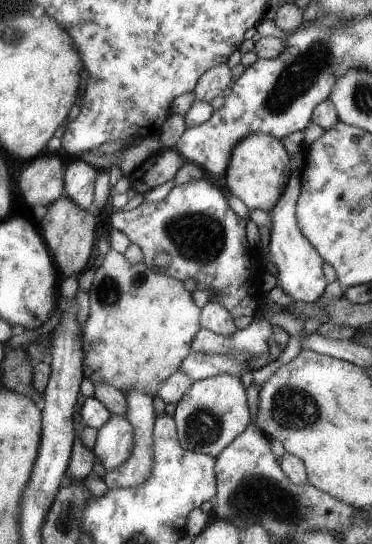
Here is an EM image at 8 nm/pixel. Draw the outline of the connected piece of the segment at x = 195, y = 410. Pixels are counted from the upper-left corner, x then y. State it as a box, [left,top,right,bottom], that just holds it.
[174,373,251,458]

